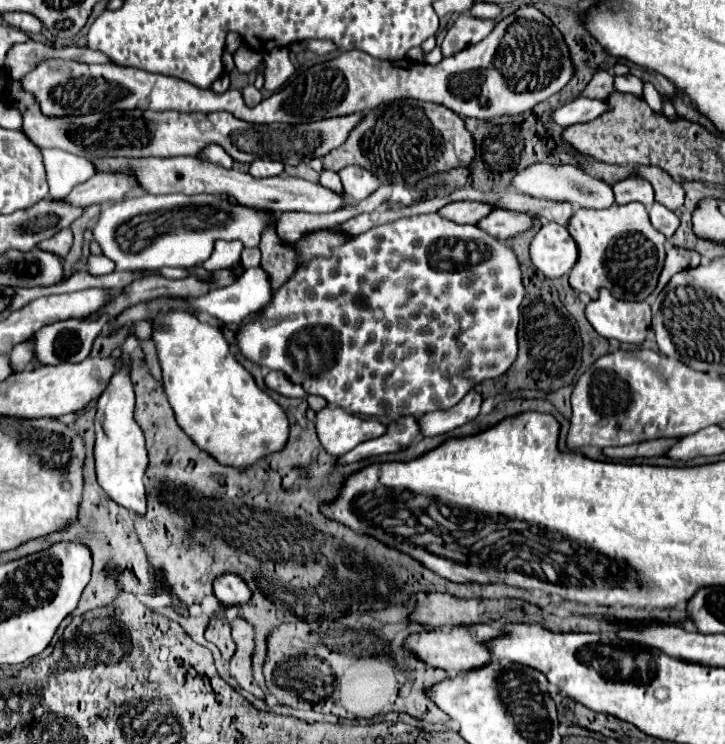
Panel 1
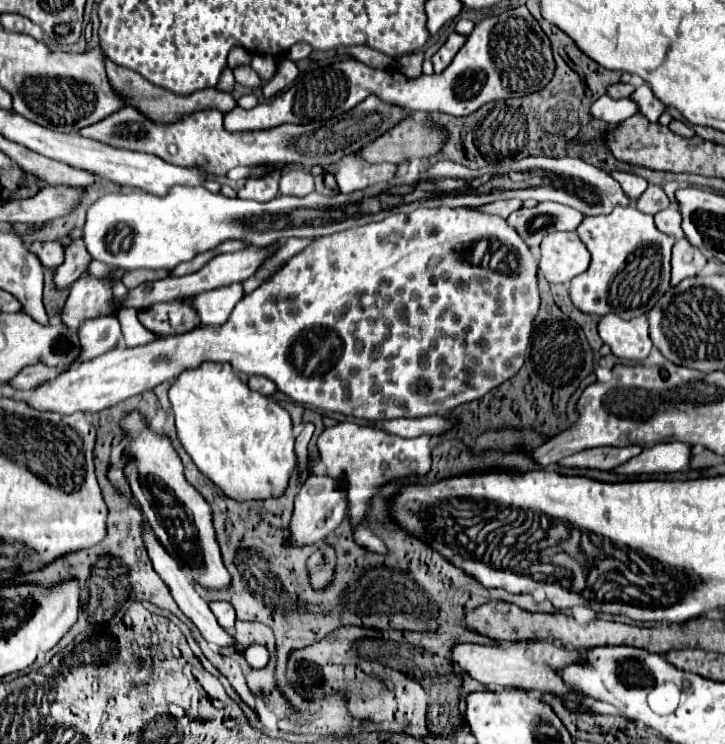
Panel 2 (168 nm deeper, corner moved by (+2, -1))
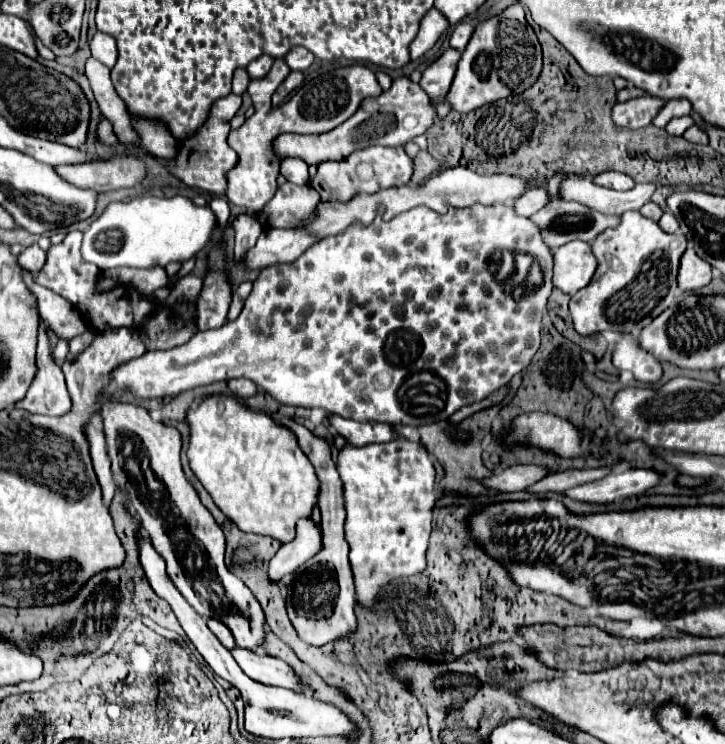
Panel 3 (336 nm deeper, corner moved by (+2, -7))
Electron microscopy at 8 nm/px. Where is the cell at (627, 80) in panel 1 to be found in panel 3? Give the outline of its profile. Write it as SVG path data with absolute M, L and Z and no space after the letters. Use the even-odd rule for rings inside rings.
M670 100L670 102L666 102L660 108L660 112L652 120L652 124L658 126L658 128L664 128L672 118L676 118L676 116L688 116L690 112L692 112L692 106L690 106L688 100Z

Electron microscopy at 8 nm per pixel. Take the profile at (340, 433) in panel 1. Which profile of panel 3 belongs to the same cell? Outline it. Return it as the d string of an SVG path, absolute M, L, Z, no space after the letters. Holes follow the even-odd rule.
M402 438L362 448L346 444L338 452L336 468L344 488L344 530L350 544L356 596L364 606L372 606L384 584L426 568L424 554L432 528L436 470L422 442L408 442Z

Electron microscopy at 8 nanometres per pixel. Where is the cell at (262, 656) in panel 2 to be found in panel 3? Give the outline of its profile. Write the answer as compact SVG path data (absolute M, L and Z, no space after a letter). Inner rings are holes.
M238 646L232 648L230 654L234 656L234 660L242 668L242 672L260 684L280 686L280 688L288 688L288 690L302 688L296 674L292 672L292 668L274 656L250 652L250 650L238 648Z

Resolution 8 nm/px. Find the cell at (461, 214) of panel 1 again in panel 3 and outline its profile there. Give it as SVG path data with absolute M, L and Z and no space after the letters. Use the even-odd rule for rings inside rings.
M534 190L534 192L528 192L524 194L522 198L518 198L514 202L514 212L518 212L518 216L532 216L534 212L538 212L542 206L546 206L548 202L548 192L546 190Z

